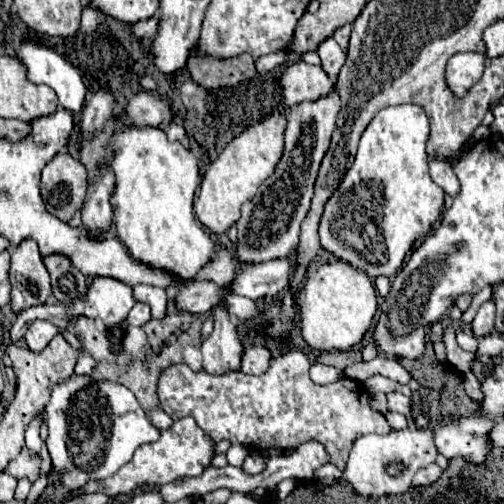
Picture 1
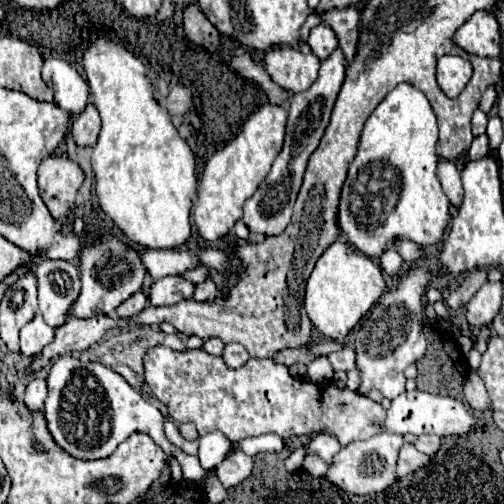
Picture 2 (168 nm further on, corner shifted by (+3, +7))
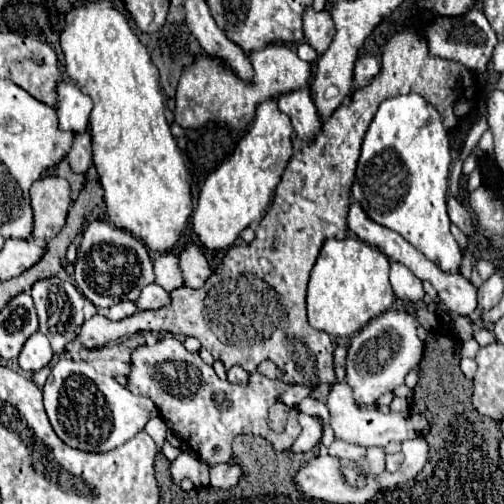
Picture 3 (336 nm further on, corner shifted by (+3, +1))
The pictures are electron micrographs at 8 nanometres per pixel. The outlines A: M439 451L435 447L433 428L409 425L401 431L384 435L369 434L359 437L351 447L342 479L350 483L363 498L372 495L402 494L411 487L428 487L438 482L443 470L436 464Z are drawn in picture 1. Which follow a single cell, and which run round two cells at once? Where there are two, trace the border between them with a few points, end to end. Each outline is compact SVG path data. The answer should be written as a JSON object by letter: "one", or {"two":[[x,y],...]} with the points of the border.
{"A":{"two":[[435,463],[422,467],[413,477],[413,485]]}}

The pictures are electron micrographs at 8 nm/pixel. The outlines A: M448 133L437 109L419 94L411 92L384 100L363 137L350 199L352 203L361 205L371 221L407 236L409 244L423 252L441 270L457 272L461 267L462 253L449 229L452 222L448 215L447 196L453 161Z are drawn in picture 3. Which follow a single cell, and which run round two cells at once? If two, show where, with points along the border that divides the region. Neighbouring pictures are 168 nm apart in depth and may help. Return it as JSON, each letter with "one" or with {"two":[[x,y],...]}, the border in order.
{"A":"one"}

